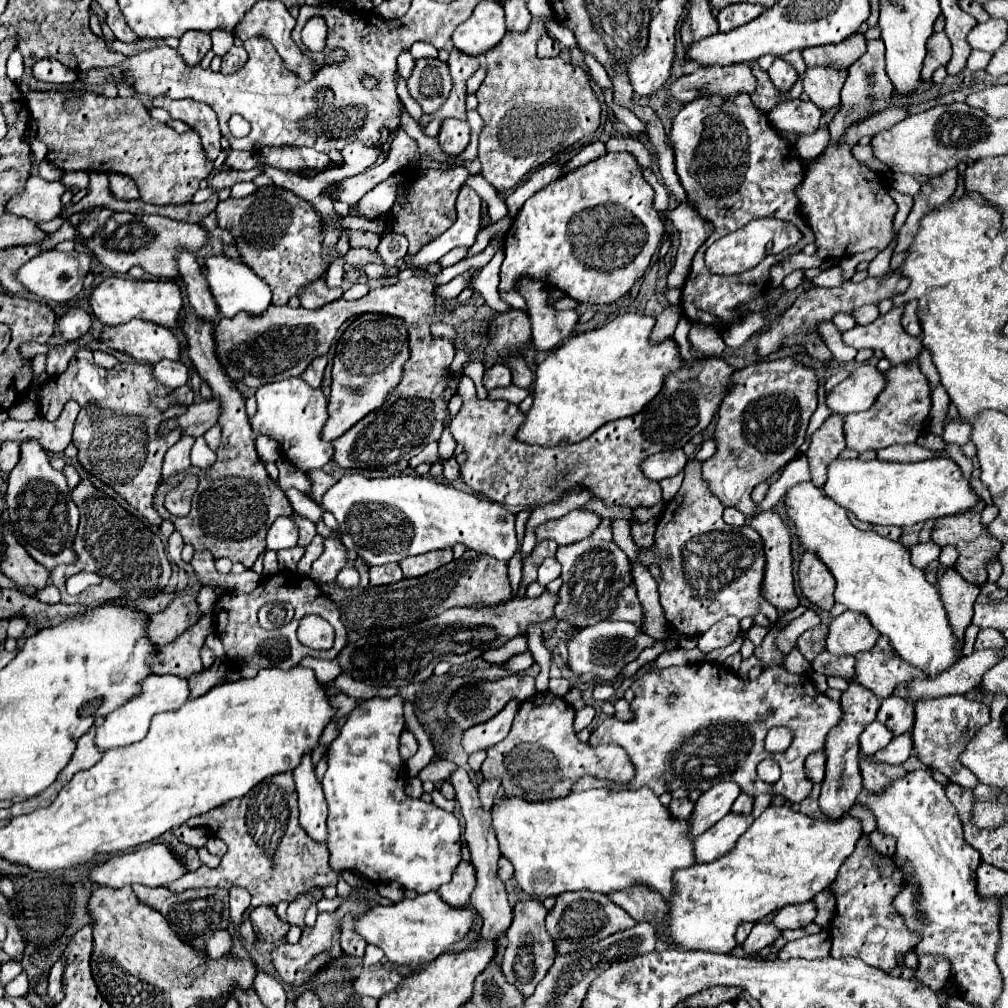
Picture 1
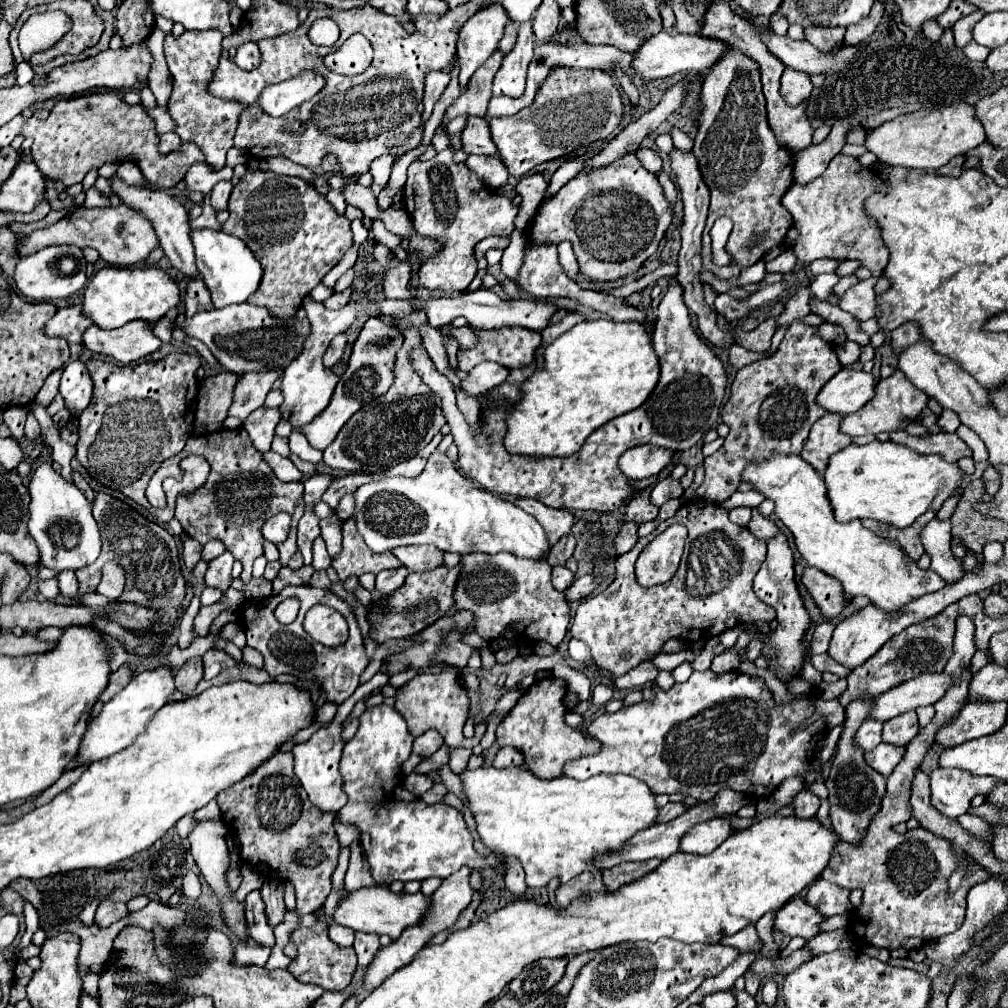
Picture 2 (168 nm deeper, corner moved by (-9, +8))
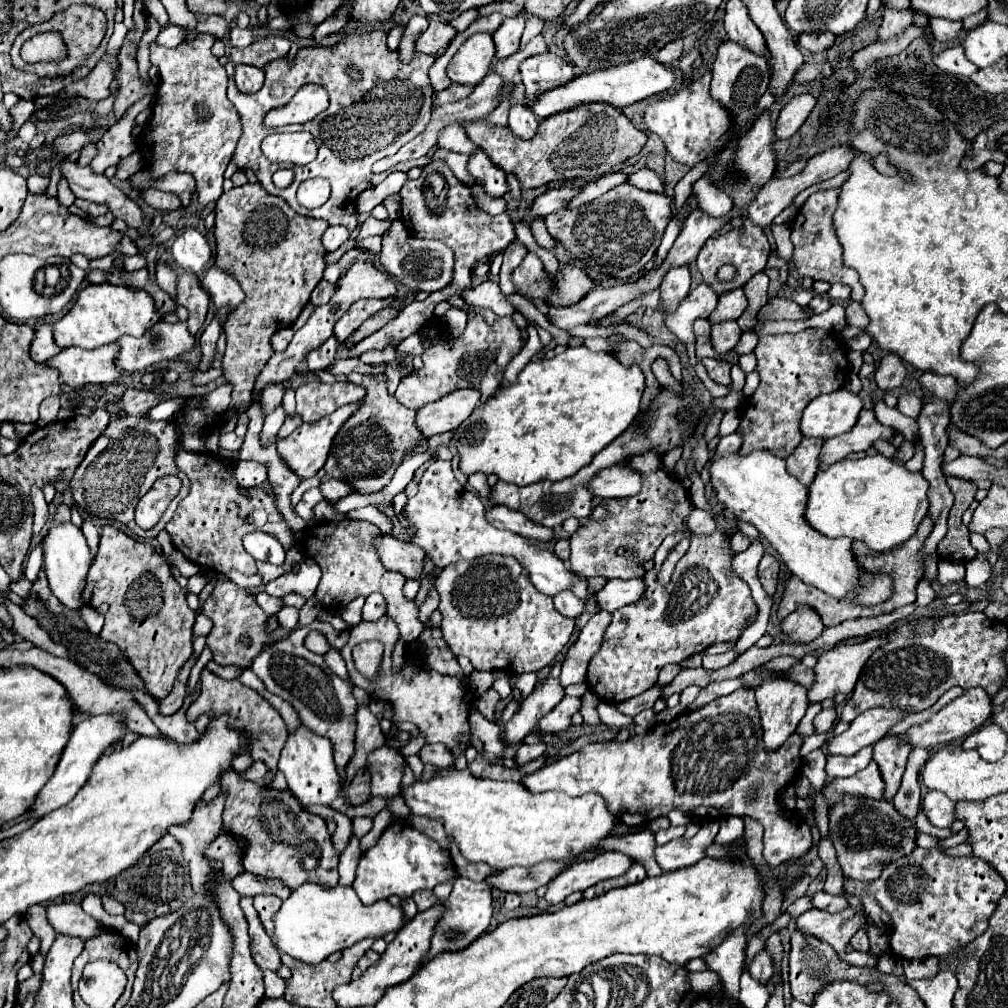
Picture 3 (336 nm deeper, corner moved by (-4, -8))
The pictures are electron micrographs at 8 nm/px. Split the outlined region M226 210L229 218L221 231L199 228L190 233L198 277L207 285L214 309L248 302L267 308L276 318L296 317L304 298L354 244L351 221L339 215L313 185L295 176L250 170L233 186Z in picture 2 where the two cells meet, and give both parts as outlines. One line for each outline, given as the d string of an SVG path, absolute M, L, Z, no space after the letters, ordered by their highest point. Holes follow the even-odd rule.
M250 170L233 186L226 210L229 211L229 218L221 224L221 231L243 240L262 265L260 287L247 302L267 308L276 318L296 317L304 298L354 244L351 221L339 215L326 197L316 192L313 185L295 176Z
M199 228L190 233L195 249L198 277L207 285L214 309L222 309L232 304L247 302L259 289L263 277L262 265L245 242L211 228Z

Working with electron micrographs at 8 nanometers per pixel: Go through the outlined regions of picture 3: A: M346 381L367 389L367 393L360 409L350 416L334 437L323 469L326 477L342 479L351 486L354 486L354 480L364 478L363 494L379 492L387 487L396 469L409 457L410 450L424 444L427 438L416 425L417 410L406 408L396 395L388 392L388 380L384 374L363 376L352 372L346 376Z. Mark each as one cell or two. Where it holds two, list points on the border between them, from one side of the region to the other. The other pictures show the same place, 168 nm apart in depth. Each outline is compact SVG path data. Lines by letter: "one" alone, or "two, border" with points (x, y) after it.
A: one

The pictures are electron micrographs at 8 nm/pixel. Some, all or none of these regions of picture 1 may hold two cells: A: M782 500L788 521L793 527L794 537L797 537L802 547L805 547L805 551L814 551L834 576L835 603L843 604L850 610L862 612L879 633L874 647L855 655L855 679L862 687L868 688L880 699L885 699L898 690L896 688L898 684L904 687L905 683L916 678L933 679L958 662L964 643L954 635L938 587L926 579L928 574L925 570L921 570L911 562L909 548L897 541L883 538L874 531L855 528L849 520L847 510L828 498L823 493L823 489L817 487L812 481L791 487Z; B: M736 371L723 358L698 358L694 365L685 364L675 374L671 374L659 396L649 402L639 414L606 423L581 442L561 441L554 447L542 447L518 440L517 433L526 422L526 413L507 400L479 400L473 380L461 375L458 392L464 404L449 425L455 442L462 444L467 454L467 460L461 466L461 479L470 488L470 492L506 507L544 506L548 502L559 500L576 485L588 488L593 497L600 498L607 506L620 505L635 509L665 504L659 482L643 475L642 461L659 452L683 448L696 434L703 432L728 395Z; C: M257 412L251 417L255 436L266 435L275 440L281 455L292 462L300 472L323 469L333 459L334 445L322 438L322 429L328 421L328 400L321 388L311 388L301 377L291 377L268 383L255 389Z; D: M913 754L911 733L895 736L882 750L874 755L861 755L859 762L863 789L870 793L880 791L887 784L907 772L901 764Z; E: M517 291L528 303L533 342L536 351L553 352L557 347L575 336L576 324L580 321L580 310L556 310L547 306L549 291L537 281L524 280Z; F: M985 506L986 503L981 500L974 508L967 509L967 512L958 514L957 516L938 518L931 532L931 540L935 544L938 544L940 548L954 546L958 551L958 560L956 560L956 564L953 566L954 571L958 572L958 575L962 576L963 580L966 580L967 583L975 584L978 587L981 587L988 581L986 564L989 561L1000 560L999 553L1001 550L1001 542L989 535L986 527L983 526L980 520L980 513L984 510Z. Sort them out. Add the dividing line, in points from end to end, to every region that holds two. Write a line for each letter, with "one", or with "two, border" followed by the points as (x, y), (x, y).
A: two, border (879, 635), (884, 635), (888, 639), (889, 647), (905, 661), (917, 667), (925, 676)
B: one
C: one
D: two, border (872, 755), (871, 758), (875, 762), (899, 765)
E: one
F: one

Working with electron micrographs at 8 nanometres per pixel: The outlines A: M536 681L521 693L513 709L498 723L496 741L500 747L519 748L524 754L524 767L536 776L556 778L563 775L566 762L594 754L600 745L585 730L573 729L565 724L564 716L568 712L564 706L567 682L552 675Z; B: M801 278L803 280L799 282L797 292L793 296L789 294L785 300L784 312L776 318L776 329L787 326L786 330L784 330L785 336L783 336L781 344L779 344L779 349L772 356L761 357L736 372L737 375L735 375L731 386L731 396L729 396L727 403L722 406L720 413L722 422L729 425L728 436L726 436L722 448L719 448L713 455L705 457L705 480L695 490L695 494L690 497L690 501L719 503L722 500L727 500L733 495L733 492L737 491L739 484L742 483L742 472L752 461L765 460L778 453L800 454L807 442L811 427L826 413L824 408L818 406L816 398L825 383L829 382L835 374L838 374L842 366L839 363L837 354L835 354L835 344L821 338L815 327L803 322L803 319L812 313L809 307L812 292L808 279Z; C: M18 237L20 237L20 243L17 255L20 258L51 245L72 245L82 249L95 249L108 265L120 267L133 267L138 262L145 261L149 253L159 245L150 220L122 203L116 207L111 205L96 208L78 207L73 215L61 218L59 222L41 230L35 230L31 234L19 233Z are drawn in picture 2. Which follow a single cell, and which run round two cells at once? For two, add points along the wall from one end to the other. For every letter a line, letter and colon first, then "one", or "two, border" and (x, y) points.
A: one
B: one
C: one

